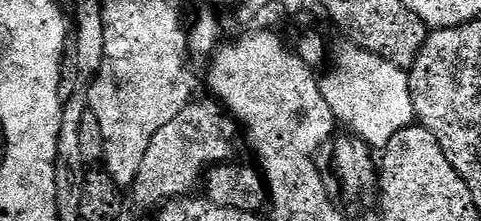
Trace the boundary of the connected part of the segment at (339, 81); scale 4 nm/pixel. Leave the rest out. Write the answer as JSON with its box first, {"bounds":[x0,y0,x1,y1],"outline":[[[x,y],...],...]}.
{"bounds":[320,42,416,150],"outline":[[[344,42],[337,50],[336,62],[322,76],[320,89],[337,121],[343,127],[345,124],[351,135],[364,140],[373,150],[385,149],[394,134],[412,126],[416,120],[408,72],[394,61],[380,57],[378,53],[367,52],[351,42]]]}

